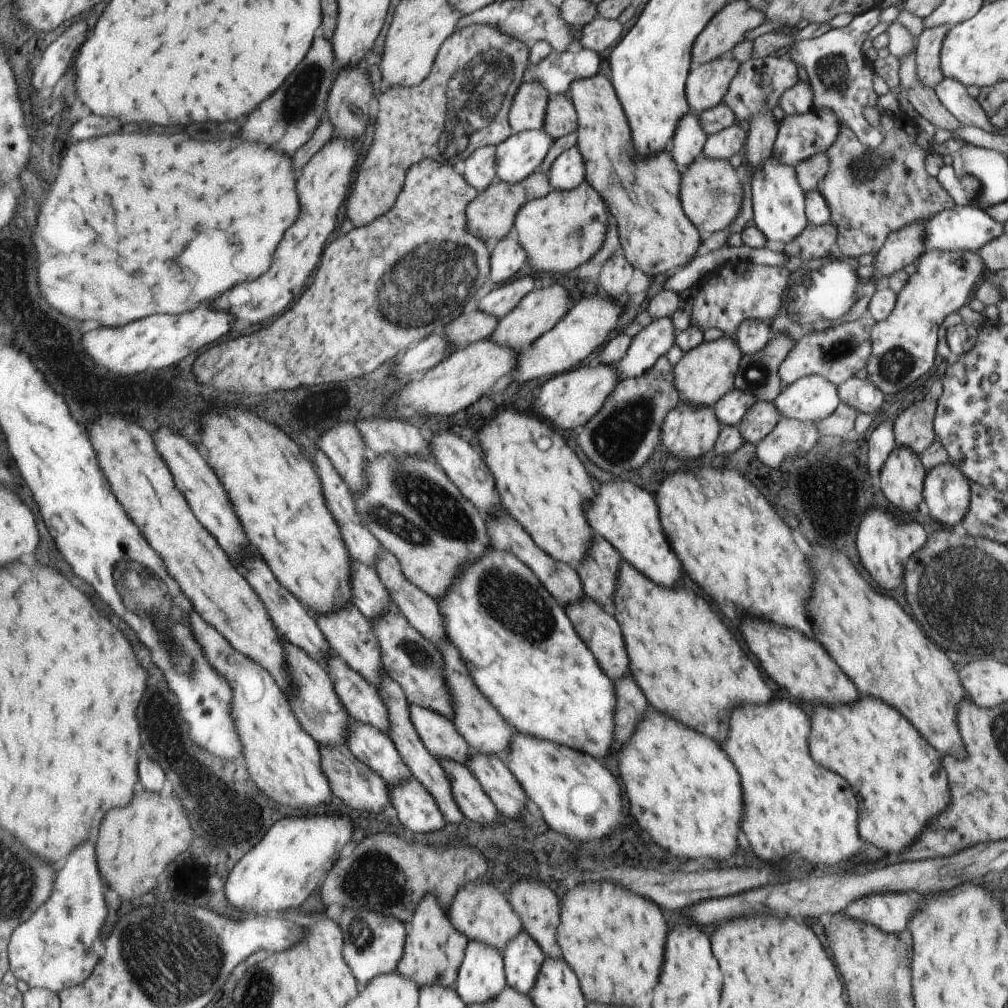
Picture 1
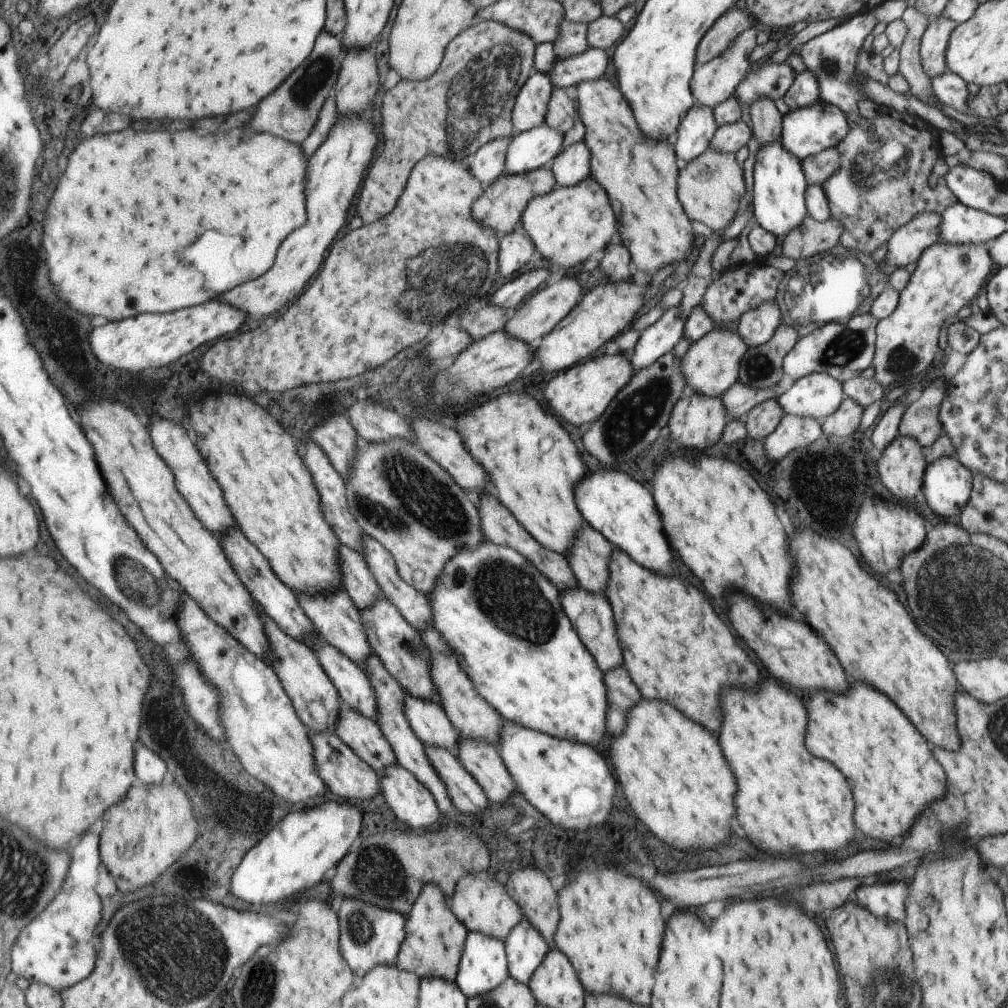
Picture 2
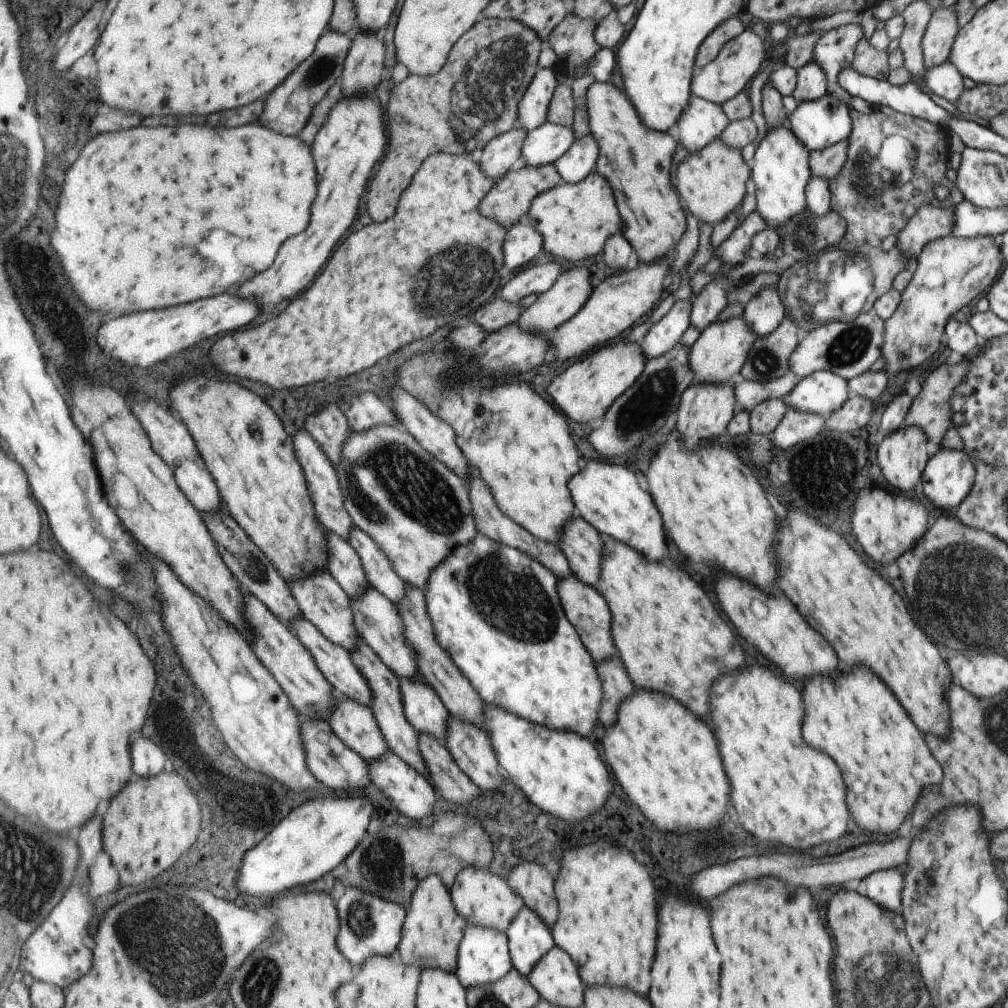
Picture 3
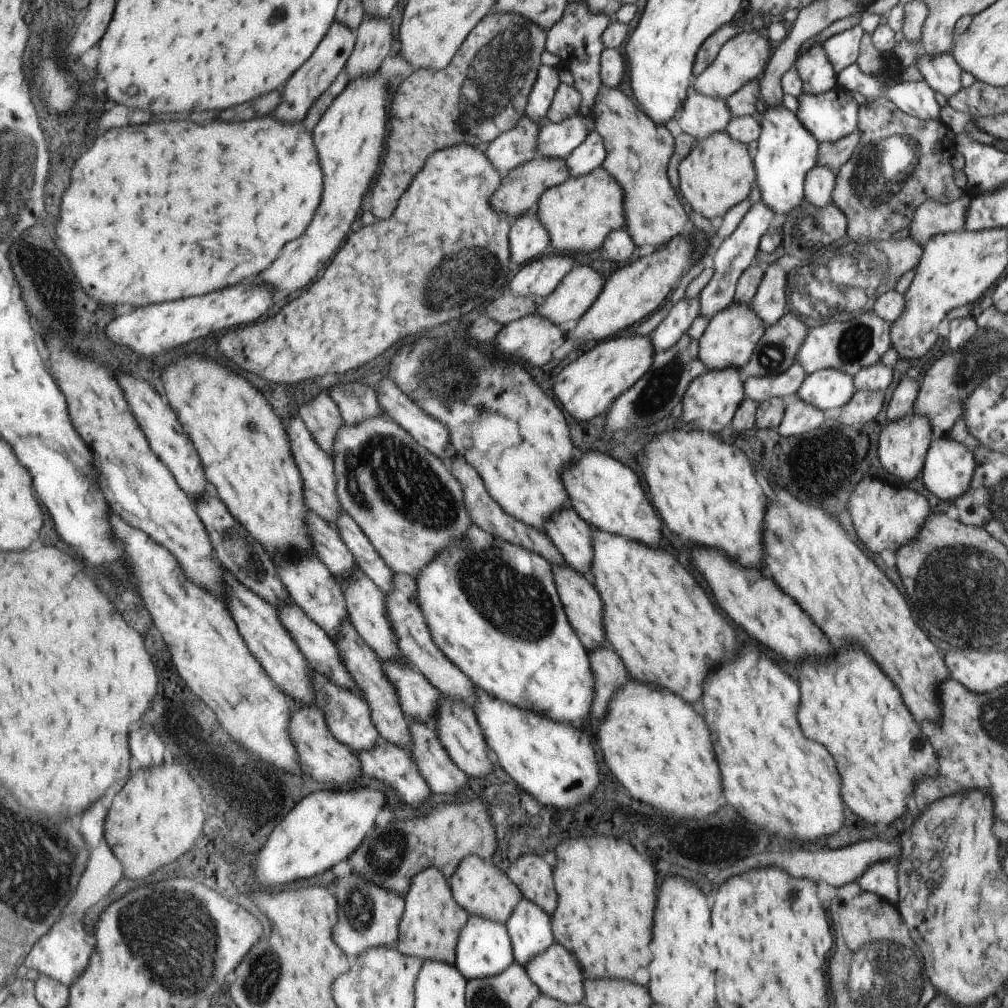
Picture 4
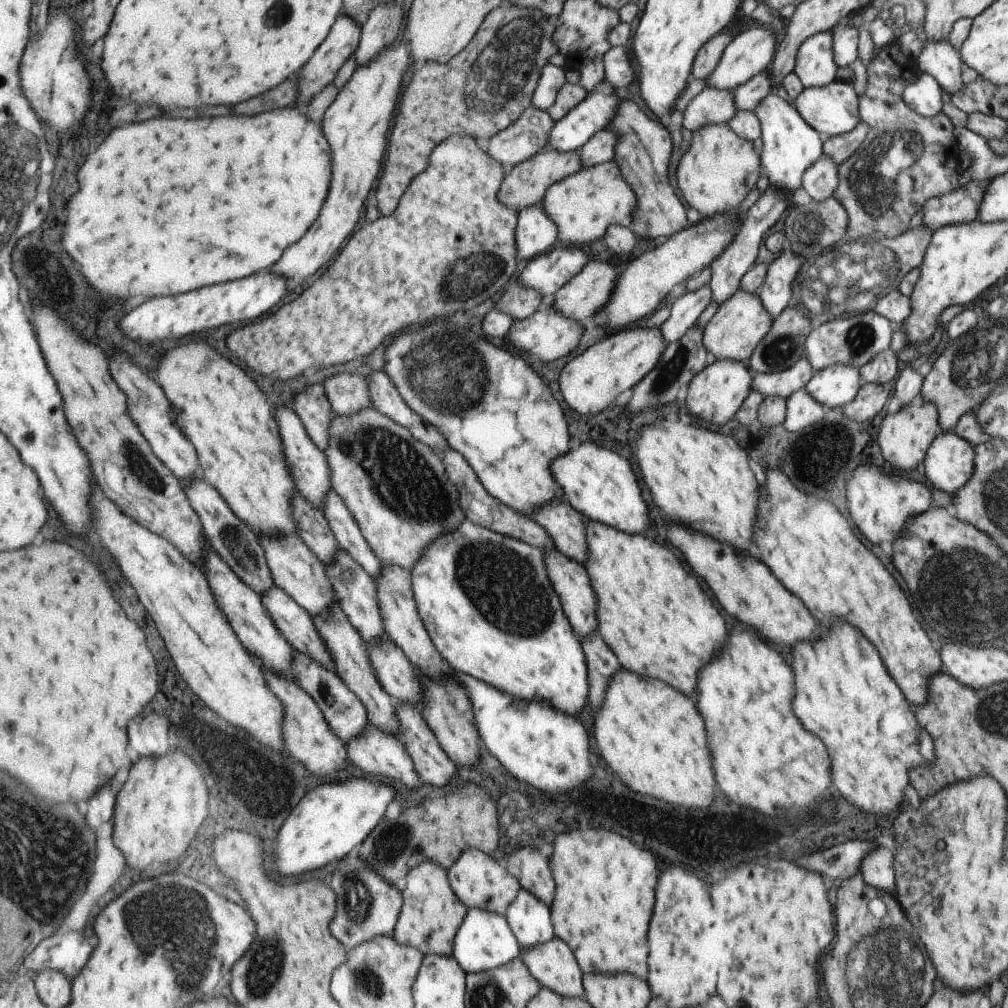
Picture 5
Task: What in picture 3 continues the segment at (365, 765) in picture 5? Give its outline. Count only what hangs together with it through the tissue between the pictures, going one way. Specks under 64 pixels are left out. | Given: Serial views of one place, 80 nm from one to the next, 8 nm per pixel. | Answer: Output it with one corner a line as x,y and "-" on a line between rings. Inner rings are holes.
389,749
381,758
369,762
370,777
372,782
381,790
387,798
395,802
395,806
413,822
417,823
427,818
437,802
438,794
434,786
424,774
406,763
394,750

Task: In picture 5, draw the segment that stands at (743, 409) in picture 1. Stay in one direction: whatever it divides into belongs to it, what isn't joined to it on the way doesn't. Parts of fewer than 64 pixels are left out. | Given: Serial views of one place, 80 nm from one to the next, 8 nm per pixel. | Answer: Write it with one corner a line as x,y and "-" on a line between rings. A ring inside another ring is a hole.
803,356
781,372
754,374
750,390
759,391
763,397
777,395
786,399
792,392
804,387
814,371
808,358

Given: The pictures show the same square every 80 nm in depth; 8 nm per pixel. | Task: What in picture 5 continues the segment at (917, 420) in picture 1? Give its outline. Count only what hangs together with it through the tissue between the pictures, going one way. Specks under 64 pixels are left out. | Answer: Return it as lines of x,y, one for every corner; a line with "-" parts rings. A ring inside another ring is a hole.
950,341
947,348
938,354
933,362
934,364
931,366
931,370
929,370
922,379
919,392
924,401
932,402
936,406
938,410
938,425
941,425
942,432
953,431
959,418
963,416
963,414
977,409
981,401
995,388
993,382
975,388
961,388
961,386
957,386
957,384
953,382
953,376
951,376
951,366
953,366
955,350
957,350
957,342

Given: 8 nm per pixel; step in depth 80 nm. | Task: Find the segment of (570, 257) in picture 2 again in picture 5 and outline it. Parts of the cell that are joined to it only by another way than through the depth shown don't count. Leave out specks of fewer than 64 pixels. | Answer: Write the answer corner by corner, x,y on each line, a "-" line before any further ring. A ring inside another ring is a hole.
605,161
579,169
548,190
543,204
548,215
559,225
559,245
582,247
604,236
605,229
620,224
631,229
637,196
620,173
616,162

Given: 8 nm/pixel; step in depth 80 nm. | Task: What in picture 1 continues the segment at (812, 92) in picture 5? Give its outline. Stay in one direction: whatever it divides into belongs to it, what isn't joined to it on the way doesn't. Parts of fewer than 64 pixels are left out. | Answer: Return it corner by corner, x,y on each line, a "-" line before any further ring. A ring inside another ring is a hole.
812,108
803,114
785,115
778,124
771,155
795,168
798,162
817,153
824,153
836,139
840,124
833,111

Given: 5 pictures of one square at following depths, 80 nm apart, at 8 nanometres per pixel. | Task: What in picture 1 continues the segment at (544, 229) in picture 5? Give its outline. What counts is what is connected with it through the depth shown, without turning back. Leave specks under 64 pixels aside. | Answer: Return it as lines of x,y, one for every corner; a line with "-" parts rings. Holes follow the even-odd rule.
515,228
492,250
490,280
495,284
511,282
521,274
527,260
530,260
530,254
523,248

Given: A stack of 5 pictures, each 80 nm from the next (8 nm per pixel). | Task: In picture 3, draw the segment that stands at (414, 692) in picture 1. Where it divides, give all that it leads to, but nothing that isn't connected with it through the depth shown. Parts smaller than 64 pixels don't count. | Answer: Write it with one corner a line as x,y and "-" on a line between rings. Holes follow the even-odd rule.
369,585
362,595
350,601
358,633
374,648
384,663
399,677
412,679
421,677
416,652
406,643
404,622
396,604
372,585

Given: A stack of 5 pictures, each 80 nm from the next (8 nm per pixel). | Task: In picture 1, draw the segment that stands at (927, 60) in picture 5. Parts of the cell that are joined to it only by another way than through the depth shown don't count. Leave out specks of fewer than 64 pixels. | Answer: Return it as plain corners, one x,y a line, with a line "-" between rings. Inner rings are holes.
943,77
933,89
939,102
960,124
976,126
990,133
996,129
991,126
988,116
977,101
969,96
963,83
954,78

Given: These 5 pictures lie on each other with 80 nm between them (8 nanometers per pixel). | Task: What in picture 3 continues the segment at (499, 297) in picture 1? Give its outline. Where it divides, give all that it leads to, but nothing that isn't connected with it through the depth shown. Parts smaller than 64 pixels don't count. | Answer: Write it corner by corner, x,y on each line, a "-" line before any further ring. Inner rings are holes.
559,262
537,264
518,272
501,290
499,296
511,302
519,302
529,294
542,295
556,285
563,266

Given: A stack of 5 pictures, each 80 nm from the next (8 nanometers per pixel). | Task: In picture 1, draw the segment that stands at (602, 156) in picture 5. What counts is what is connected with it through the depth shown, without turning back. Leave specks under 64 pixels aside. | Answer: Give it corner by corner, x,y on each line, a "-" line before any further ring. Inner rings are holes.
575,145
565,150
553,163
548,175
553,190
575,189
581,181
585,180
585,162
582,159
581,150

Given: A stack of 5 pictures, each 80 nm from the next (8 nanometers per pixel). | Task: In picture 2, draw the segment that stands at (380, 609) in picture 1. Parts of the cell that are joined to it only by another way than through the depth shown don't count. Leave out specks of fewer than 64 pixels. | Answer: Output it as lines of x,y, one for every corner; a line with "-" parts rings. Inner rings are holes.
345,543
340,544
340,569
344,578
342,588
349,593
359,610
370,609
383,596
364,554

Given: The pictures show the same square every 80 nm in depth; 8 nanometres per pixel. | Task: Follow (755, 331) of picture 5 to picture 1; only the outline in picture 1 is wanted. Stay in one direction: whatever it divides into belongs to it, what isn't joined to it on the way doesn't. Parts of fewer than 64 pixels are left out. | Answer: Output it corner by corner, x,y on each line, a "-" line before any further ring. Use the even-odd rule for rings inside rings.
725,335
712,341
701,341
674,364
674,385
681,391
682,401
694,407
713,406
723,394
733,390
734,376
742,352
737,343

